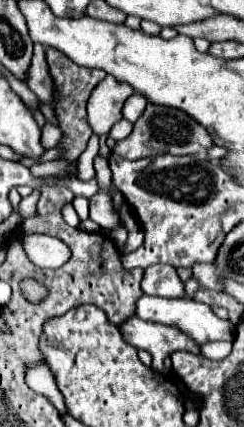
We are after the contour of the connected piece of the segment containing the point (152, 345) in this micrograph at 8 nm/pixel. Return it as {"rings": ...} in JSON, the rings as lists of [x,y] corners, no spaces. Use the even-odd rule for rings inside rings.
{"rings":[[[132,316],[132,320],[124,322],[120,326],[124,332],[124,338],[134,344],[138,350],[148,350],[152,354],[152,369],[163,375],[167,372],[164,359],[170,352],[176,352],[184,348],[186,352],[200,354],[200,348],[192,344],[192,339],[176,328],[162,328],[162,324],[156,322],[144,322],[138,316]]]}

